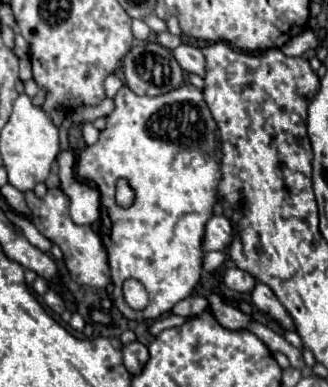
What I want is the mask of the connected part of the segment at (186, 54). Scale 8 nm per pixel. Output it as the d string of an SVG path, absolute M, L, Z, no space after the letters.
M181 44L179 48L173 50L179 66L189 72L189 74L197 74L197 76L205 76L205 56L201 54L199 48L195 46L187 46L187 44Z

